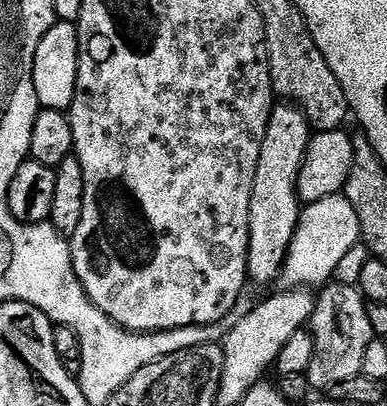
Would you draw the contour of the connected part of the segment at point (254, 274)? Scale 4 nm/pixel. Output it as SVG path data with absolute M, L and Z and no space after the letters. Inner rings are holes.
M293 103L275 104L268 119L268 131L260 147L260 163L256 163L256 179L252 183L250 204L250 255L248 277L258 285L279 280L282 266L302 217L303 202L298 200L298 176L310 145L310 120Z

